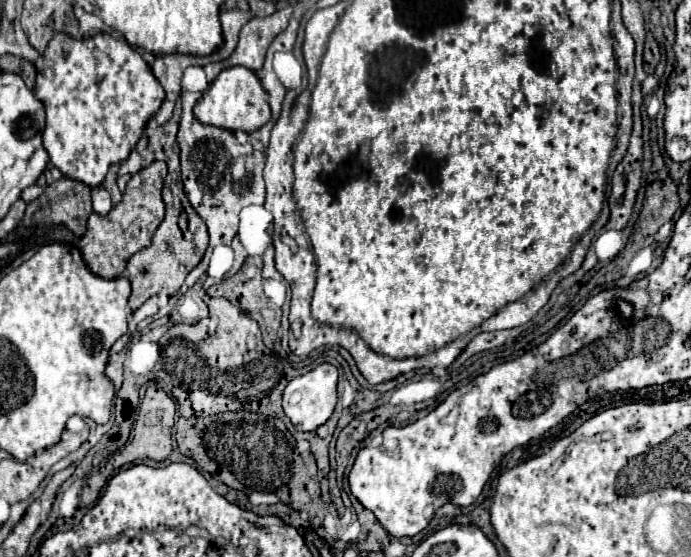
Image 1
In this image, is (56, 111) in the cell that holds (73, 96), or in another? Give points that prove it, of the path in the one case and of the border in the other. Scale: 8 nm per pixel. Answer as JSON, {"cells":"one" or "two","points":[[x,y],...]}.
{"cells":"one","points":[[60,99],[50,105]]}

